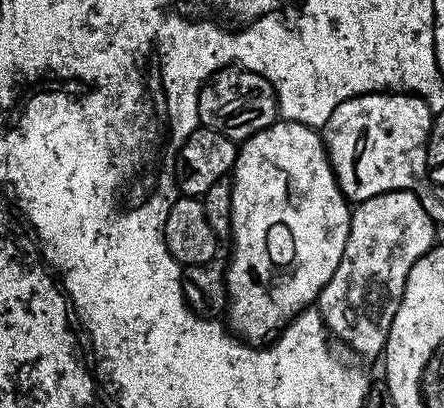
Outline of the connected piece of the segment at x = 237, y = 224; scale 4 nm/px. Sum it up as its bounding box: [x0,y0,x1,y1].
[225,118,351,342]

